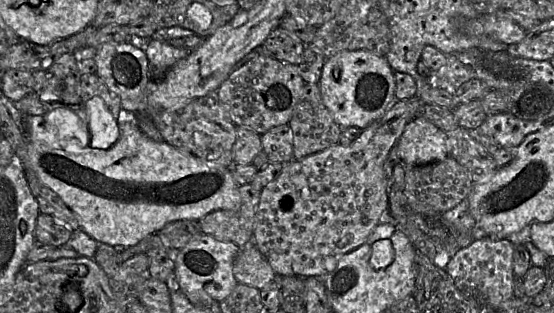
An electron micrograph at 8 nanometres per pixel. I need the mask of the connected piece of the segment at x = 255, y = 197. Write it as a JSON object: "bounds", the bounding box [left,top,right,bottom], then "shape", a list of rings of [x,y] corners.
{"bounds":[198,184,261,248],"shape":[[[246,184],[239,186],[239,193],[241,204],[237,211],[216,210],[198,221],[201,234],[232,242],[239,248],[252,239],[261,190]]]}

